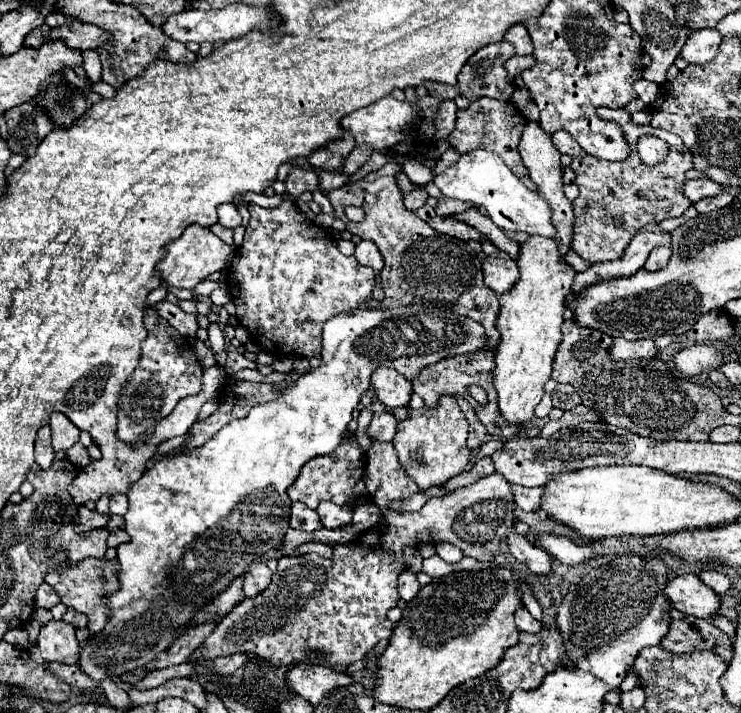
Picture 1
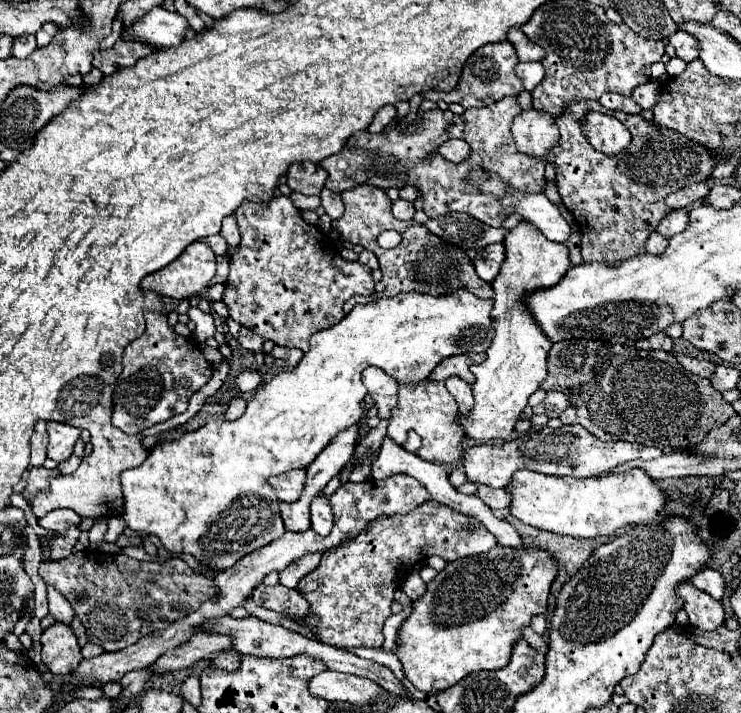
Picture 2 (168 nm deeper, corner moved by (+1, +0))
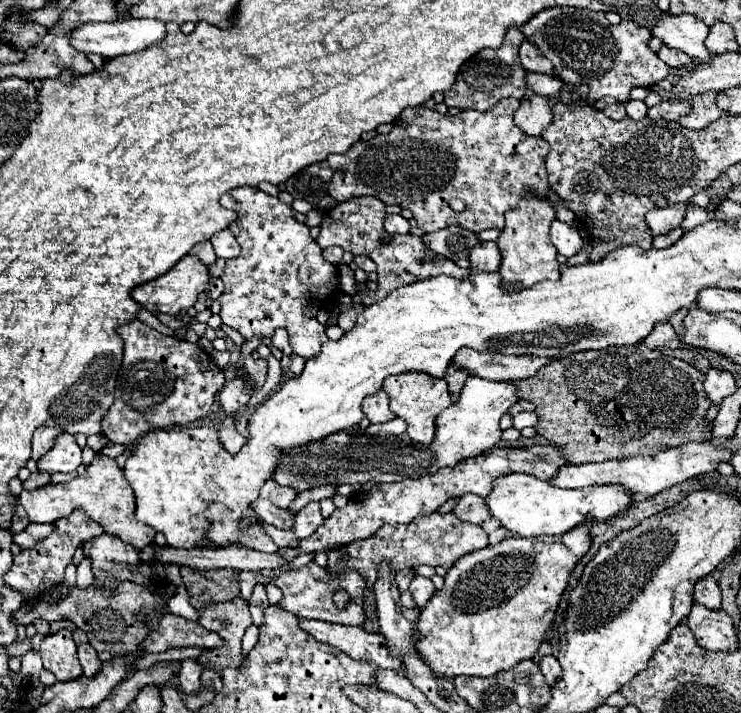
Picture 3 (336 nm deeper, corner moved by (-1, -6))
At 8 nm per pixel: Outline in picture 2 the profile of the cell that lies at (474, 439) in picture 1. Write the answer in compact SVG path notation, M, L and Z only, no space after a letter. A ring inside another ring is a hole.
M451 377L445 381L449 393L455 397L457 405L459 405L459 413L467 413L469 407L473 407L473 393L471 393L471 387L459 379L459 377Z

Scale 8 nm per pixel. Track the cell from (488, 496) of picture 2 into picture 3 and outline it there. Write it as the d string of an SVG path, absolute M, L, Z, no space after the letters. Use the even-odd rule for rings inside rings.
M463 495L457 499L455 507L453 507L453 515L457 515L459 519L479 525L485 519L489 519L489 511L483 503L483 499L479 495Z

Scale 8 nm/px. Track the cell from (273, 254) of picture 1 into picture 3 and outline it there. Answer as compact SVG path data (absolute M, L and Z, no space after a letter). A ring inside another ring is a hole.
M241 187L241 189L231 189L229 193L225 193L221 197L221 205L225 209L231 209L237 213L237 219L229 225L229 229L241 247L241 255L235 259L229 259L225 265L225 271L221 275L221 279L225 283L225 291L219 297L221 321L227 327L239 331L247 339L273 337L275 329L285 327L289 333L289 345L295 355L301 355L303 359L317 355L321 351L323 341L327 341L325 327L317 319L307 319L303 315L303 309L311 307L311 305L319 305L325 299L331 299L341 293L337 269L323 259L321 247L309 235L309 227L303 223L297 223L293 219L293 215L295 215L293 207L285 205L277 197L271 197L255 187Z

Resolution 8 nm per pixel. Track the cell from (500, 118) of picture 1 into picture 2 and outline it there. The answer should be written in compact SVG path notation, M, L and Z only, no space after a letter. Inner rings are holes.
M505 97L487 107L465 109L463 115L455 115L451 111L441 111L441 109L427 111L421 115L421 119L415 119L405 131L399 131L395 127L385 133L357 131L347 139L345 147L339 153L319 163L329 173L325 187L335 193L341 193L345 189L353 189L355 185L363 183L377 185L381 189L389 187L401 189L403 185L409 183L423 191L425 195L423 211L433 219L449 211L461 211L469 213L471 217L491 227L501 227L507 213L501 211L501 207L497 205L499 201L489 193L481 191L473 193L473 189L463 183L463 177L471 167L483 167L499 173L515 189L529 193L543 193L545 187L543 171L547 161L519 153L511 137L513 117L517 117L517 113L521 111L523 109L515 97ZM447 139L463 139L471 147L471 155L461 163L451 163L443 155L435 153L439 145L445 143ZM427 155L433 155L433 159L425 161Z

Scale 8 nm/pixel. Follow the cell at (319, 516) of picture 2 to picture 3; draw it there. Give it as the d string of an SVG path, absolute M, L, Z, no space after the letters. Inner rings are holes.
M309 503L299 513L295 513L291 531L299 539L305 539L305 537L313 535L317 531L317 527L321 527L321 523L323 523L323 515L319 511L319 503Z

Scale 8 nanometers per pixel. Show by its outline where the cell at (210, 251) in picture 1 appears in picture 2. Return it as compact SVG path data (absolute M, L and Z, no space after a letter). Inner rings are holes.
M191 243L173 263L153 275L147 275L141 281L141 287L175 299L197 295L215 275L215 257L217 255L207 243Z

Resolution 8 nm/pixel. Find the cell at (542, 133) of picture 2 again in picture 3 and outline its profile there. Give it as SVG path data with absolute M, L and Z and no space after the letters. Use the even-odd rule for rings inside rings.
M531 95L521 99L519 109L515 111L515 125L527 135L541 135L551 119L551 101L543 95Z

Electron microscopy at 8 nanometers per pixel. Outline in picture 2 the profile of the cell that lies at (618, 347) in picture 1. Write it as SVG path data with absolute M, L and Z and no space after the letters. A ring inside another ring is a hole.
M663 331L661 333L655 333L649 339L643 339L643 341L637 341L635 343L635 349L661 349L661 351L671 351L671 347L673 347L673 341Z

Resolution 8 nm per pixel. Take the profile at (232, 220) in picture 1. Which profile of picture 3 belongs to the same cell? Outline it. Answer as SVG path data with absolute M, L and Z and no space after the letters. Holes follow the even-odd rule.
M223 229L219 233L215 233L211 237L211 243L213 243L213 249L215 249L215 255L219 259L231 259L231 257L237 257L241 253L241 247L237 245L235 237L231 235L229 229Z

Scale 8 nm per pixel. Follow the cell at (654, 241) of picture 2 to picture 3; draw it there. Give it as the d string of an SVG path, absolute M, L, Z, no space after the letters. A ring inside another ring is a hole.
M677 227L675 231L669 231L669 233L665 233L665 235L655 237L655 239L653 239L653 247L657 247L657 249L671 247L675 241L679 241L679 237L681 237L681 235L683 235L683 229L681 229L681 227Z

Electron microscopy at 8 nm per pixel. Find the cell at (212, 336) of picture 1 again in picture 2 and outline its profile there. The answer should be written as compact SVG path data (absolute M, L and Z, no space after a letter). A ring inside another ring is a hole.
M193 305L193 307L189 307L187 315L197 325L195 327L195 333L197 333L197 339L199 341L205 341L205 339L209 339L209 337L215 335L215 319L213 319L211 313L203 313L199 307Z

